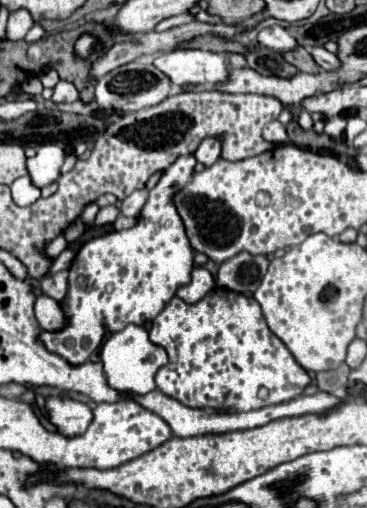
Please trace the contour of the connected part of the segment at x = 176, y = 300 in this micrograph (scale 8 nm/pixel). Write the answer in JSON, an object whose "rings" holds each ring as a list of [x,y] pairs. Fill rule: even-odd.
{"rings":[[[214,287],[204,299],[194,305],[184,303],[180,297],[172,297],[170,305],[166,305],[154,317],[154,329],[150,327],[150,341],[162,345],[168,353],[168,363],[156,373],[158,389],[168,397],[178,399],[186,407],[252,411],[266,405],[290,401],[302,395],[310,385],[308,371],[298,365],[288,347],[268,329],[258,301],[242,293],[232,293],[230,289]],[[260,387],[268,389],[268,397],[258,397]]]}

